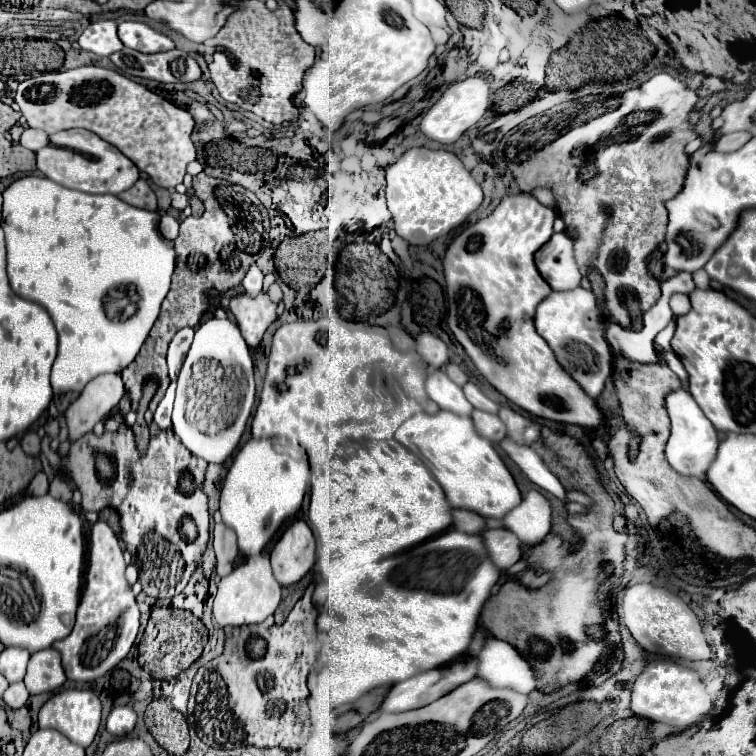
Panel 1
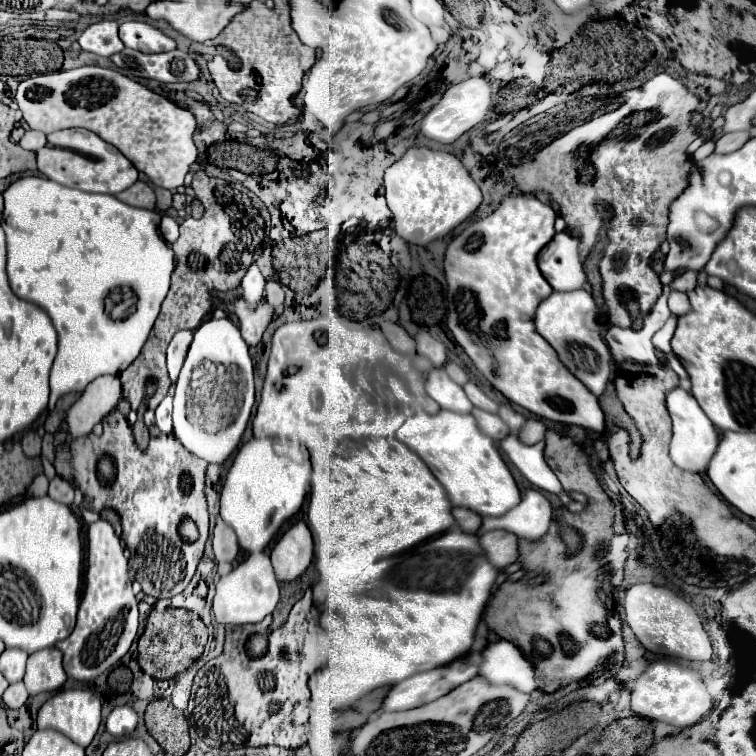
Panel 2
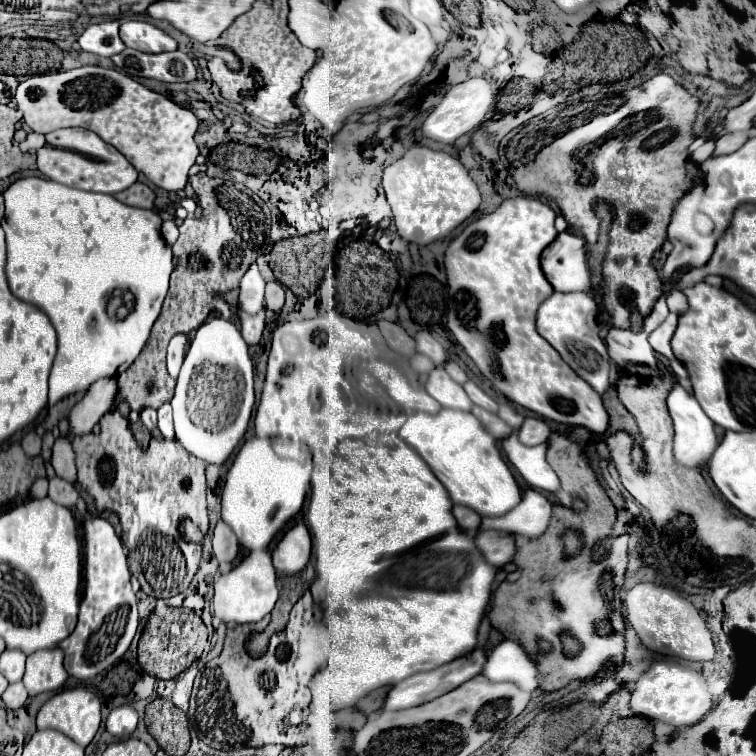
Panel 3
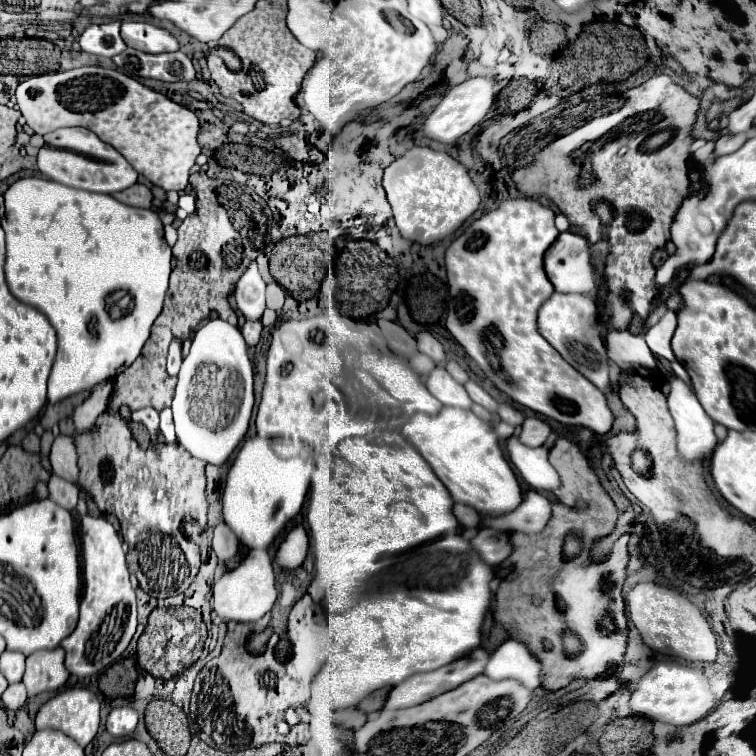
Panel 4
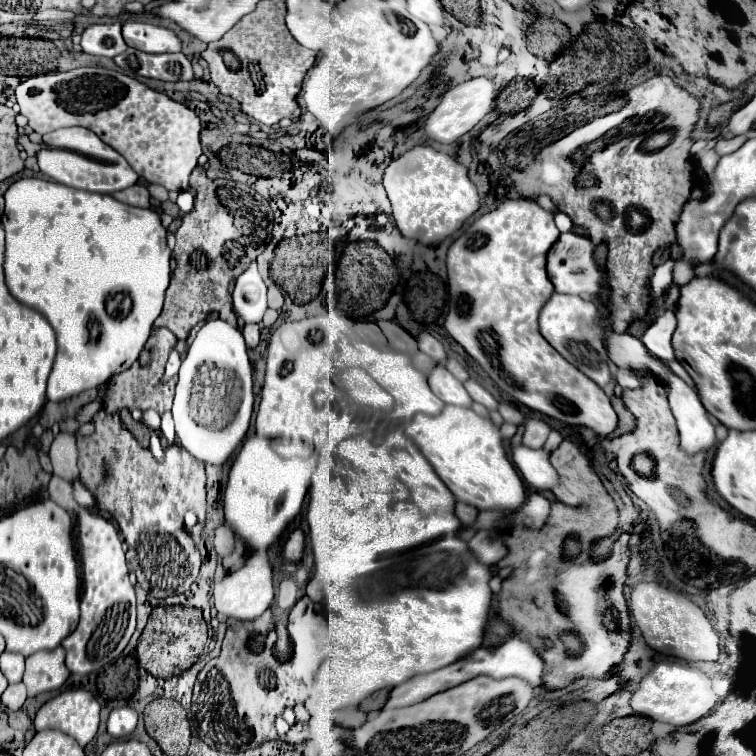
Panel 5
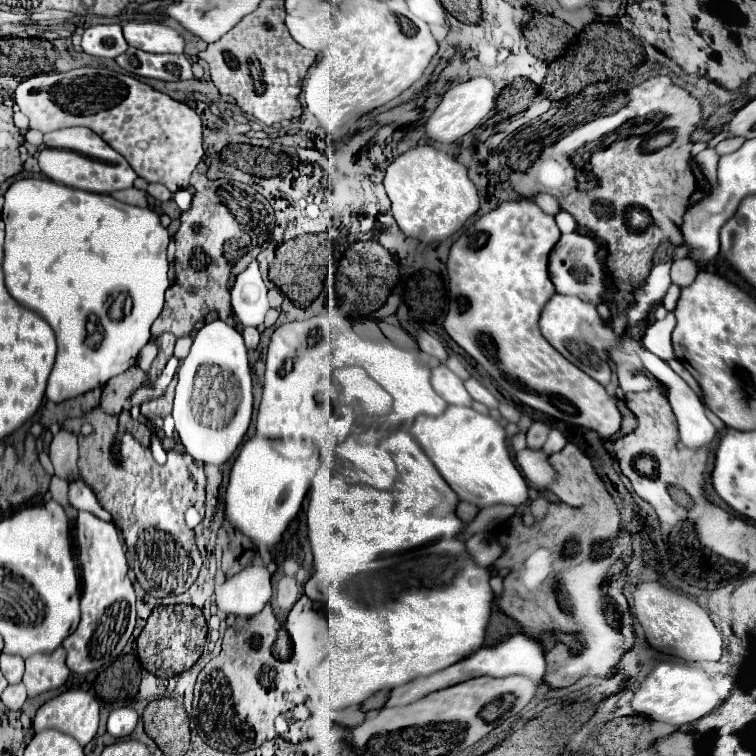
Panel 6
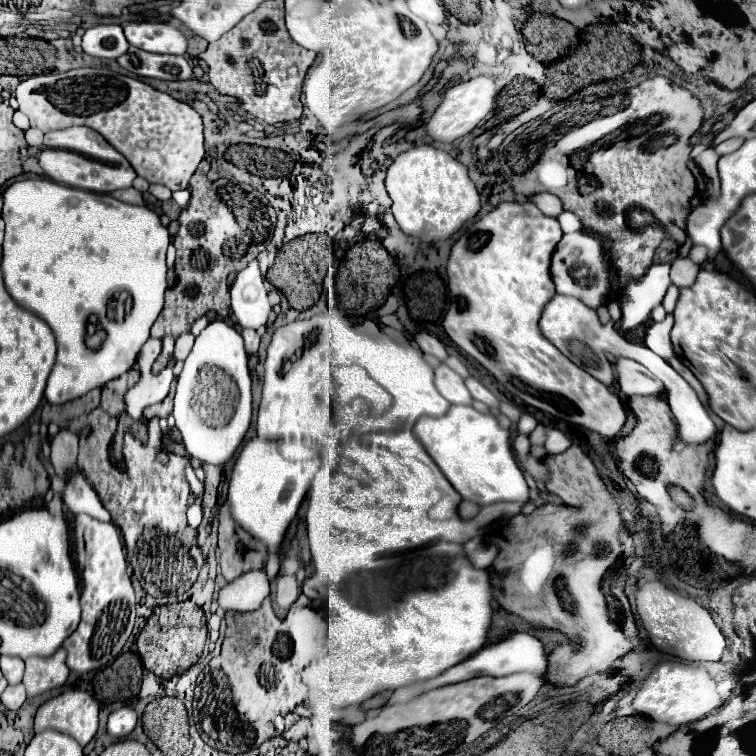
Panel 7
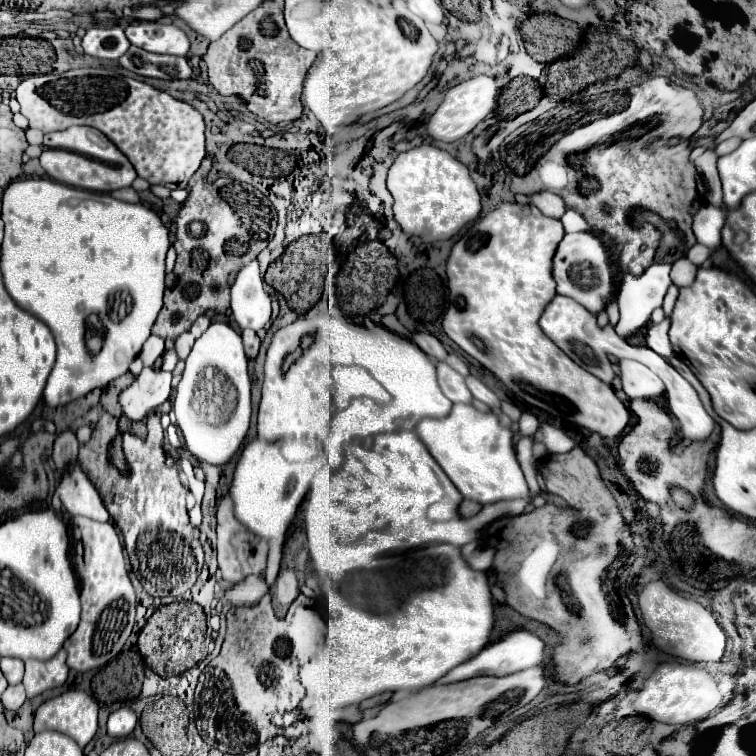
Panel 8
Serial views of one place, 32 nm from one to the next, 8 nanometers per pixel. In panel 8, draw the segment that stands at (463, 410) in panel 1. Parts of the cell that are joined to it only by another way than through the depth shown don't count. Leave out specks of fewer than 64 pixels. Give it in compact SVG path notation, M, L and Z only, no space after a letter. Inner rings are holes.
M438 362L438 382L442 392L454 402L462 402L462 404L472 404L472 394L464 384L464 376L458 374L452 366L448 366L446 362Z

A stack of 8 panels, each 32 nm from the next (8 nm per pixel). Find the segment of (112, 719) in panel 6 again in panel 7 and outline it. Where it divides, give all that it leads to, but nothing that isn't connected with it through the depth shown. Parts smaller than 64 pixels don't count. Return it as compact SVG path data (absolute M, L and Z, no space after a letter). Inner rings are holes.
M122 706L108 716L108 734L114 738L126 738L138 722L136 712L130 706Z

